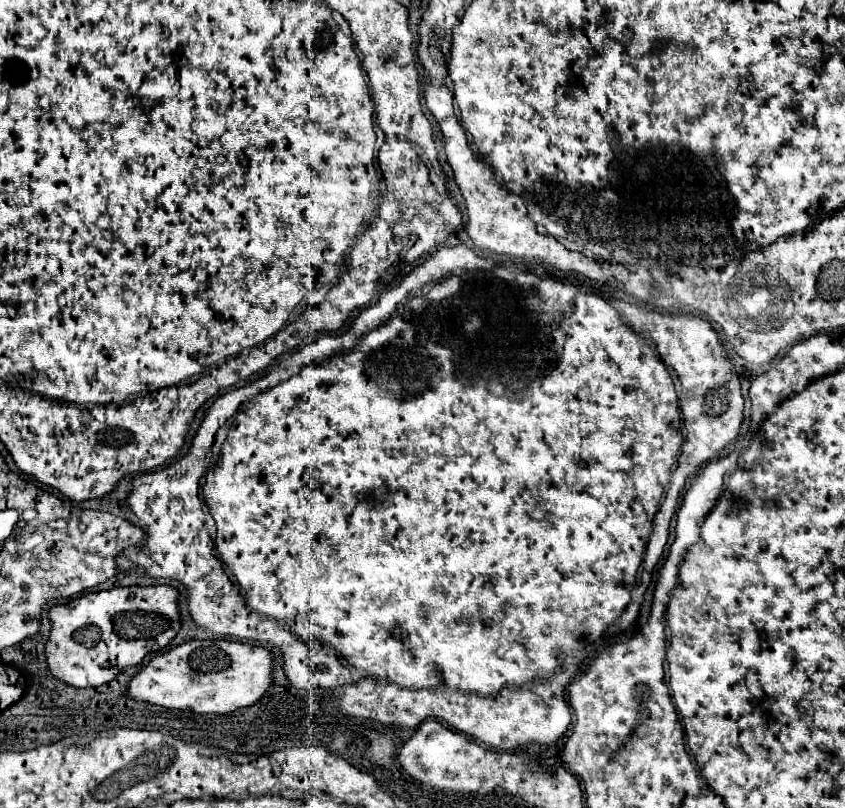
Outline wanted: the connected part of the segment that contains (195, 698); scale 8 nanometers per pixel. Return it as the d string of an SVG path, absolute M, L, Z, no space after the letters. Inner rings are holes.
M205 639L187 641L161 655L155 655L129 681L127 695L133 701L147 701L167 709L191 709L199 715L233 713L261 699L271 681L273 655L257 645Z

